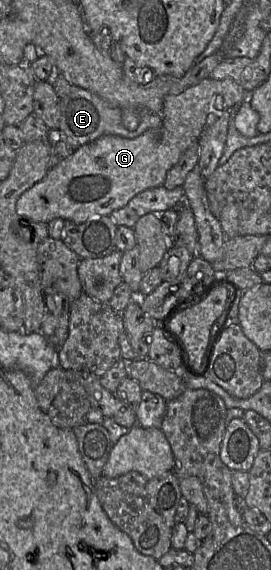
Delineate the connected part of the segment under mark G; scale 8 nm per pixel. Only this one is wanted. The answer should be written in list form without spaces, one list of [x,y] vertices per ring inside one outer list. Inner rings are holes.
[[[210,77],[178,95],[168,96],[160,113],[160,128],[149,129],[135,138],[104,135],[78,147],[18,198],[16,213],[46,224],[55,218],[83,223],[93,217],[110,215],[138,193],[163,186],[168,171],[194,142],[198,142],[209,114],[234,110],[248,97],[236,82]]]

